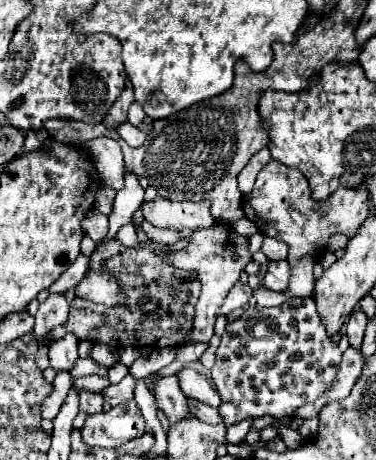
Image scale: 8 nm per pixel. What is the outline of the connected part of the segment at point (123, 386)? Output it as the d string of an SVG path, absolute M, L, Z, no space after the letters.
M127 375L127 377L121 379L121 383L105 387L105 389L101 391L101 395L103 395L103 399L105 399L111 407L115 407L115 405L119 405L119 403L123 403L123 401L127 401L127 399L133 399L133 387L135 387L135 379L133 379L131 375Z

